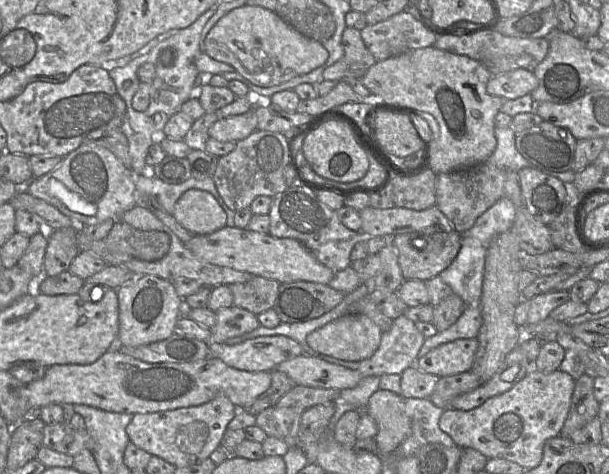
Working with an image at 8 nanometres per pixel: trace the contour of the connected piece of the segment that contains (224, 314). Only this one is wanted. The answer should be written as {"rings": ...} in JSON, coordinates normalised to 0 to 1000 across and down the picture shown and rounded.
{"rings":[[[384,643],[363,650],[353,660],[355,684],[345,692],[343,724],[369,724],[376,713],[397,709],[429,688],[422,665]]]}

